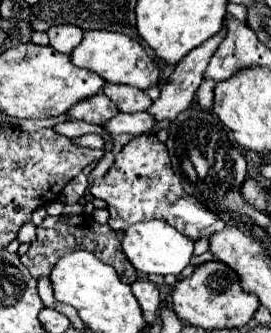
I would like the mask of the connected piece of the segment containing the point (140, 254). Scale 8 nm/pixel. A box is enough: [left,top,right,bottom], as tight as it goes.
[121,220,193,276]

